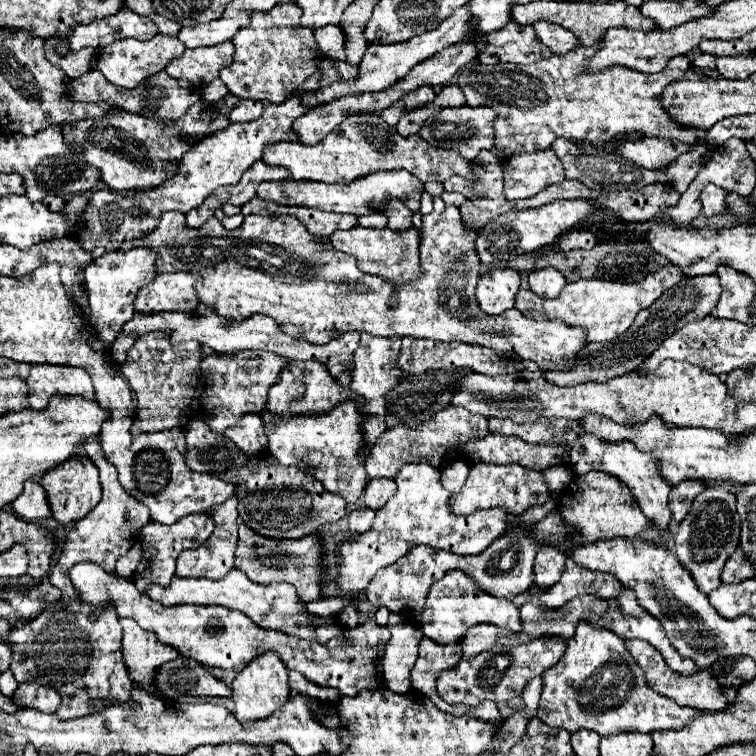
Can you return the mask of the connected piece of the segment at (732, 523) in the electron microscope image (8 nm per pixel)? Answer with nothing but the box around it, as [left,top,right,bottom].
[675,488,739,594]

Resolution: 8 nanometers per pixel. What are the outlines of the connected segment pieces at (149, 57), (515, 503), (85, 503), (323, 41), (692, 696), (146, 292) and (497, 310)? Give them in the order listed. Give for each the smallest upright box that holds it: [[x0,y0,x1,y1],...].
[[97,34,185,88],[449,464,547,516],[39,458,101,524],[313,26,345,60],[623,640,727,712],[135,272,201,312],[477,268,519,314]]

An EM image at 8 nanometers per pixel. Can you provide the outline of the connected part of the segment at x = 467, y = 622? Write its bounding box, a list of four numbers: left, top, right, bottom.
[421,570,519,646]

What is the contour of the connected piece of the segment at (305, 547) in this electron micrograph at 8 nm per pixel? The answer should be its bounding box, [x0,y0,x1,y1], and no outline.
[235,524,323,602]

